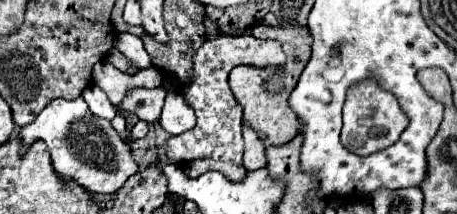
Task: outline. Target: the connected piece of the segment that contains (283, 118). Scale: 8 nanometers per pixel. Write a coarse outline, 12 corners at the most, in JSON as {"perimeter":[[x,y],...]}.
{"perimeter":[[286,27],[252,35],[294,45],[282,67],[236,67],[230,89],[268,145],[300,133],[288,97],[310,45]]}

